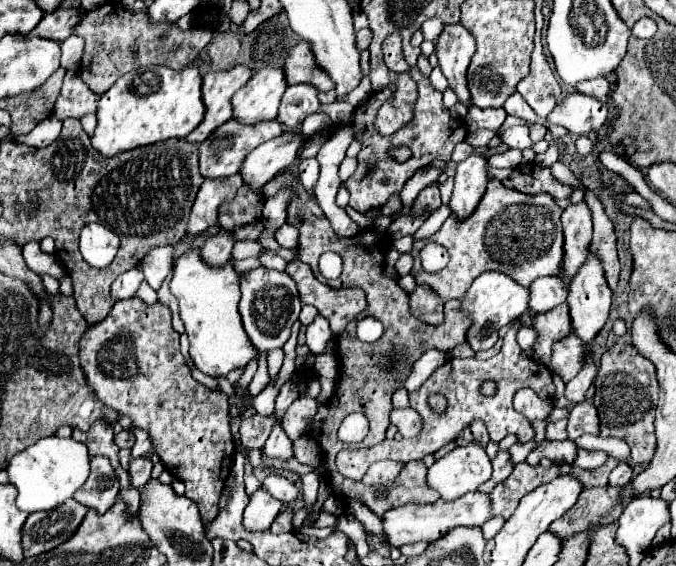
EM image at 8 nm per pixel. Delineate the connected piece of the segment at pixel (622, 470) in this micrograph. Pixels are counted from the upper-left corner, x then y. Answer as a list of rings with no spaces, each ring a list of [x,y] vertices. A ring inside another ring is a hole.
[[[619,463],[613,471],[611,471],[611,475],[609,475],[609,485],[625,485],[625,483],[629,483],[633,479],[633,469],[627,465],[627,463]]]

